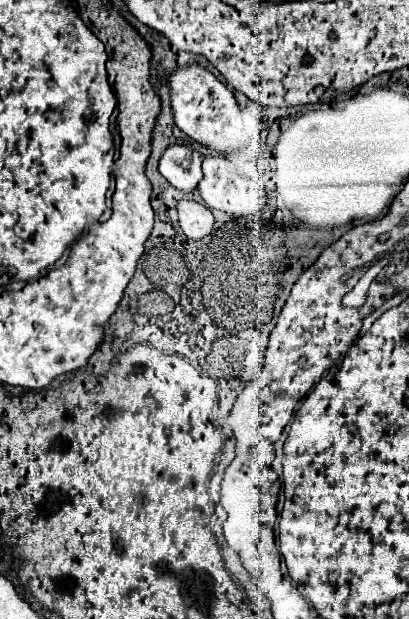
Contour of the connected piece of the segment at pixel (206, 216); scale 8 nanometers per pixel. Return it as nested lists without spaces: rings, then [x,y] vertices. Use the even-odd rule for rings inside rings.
[[[194,200],[178,202],[178,216],[182,232],[192,240],[200,240],[212,232],[214,226],[212,210],[200,202]]]

